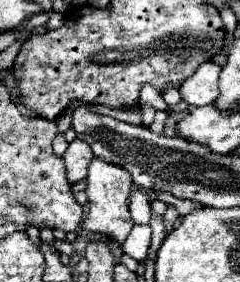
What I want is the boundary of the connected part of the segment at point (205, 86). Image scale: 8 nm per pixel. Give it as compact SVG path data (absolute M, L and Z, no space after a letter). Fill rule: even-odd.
M212 61L204 63L202 67L198 67L194 75L186 79L186 83L182 83L182 89L180 89L182 99L196 107L214 103L220 95L218 75L220 75L220 67L216 63Z

